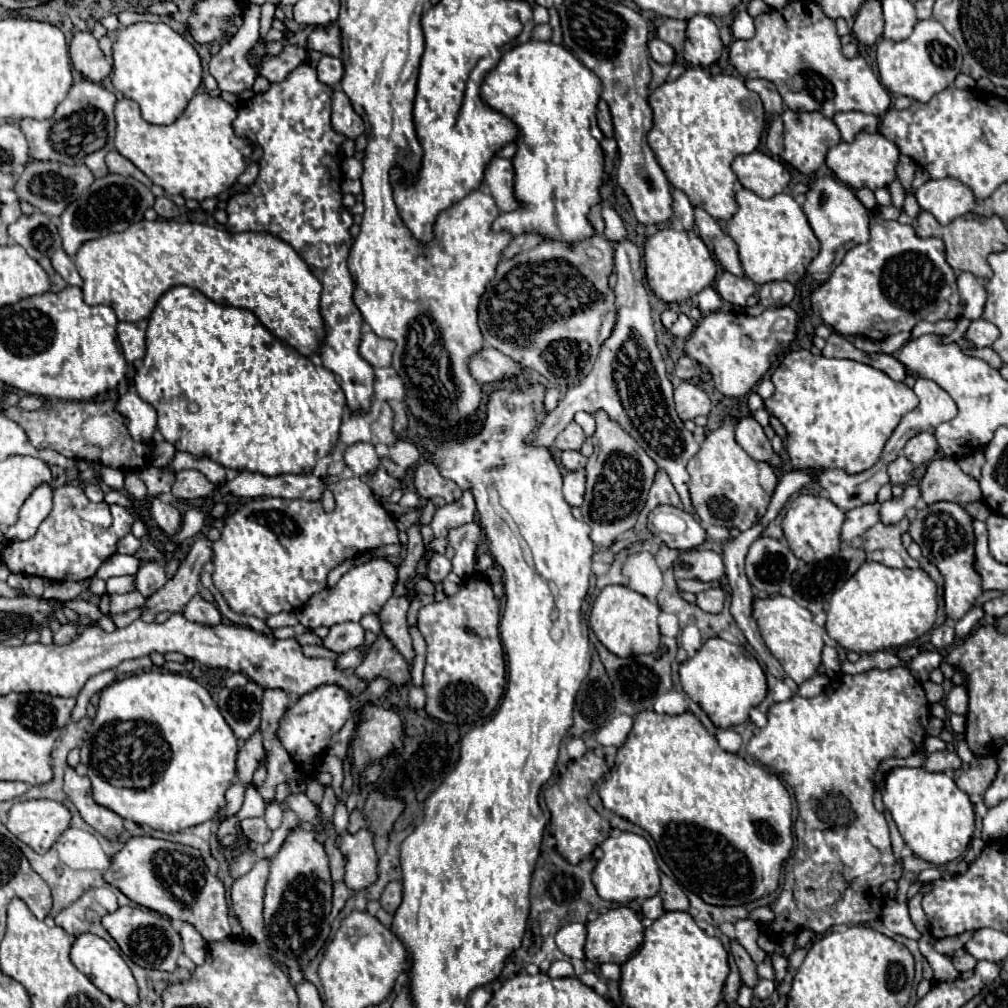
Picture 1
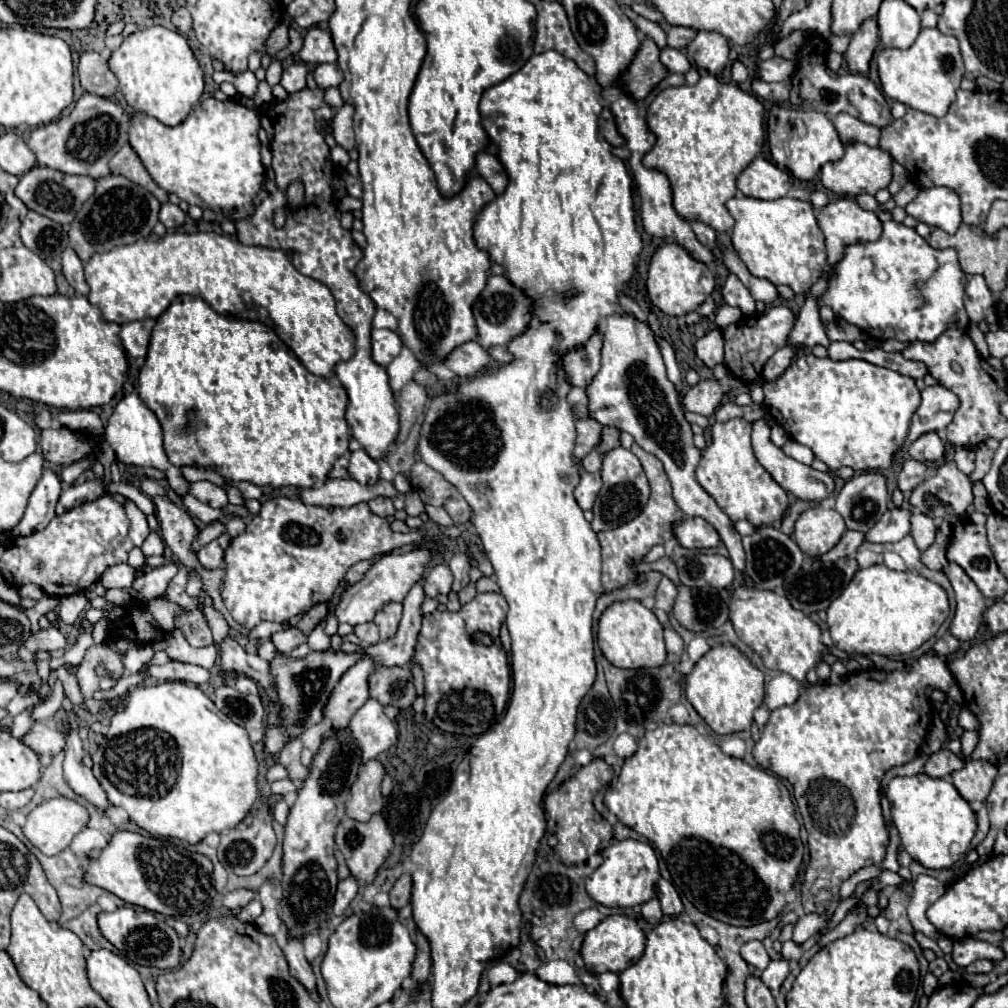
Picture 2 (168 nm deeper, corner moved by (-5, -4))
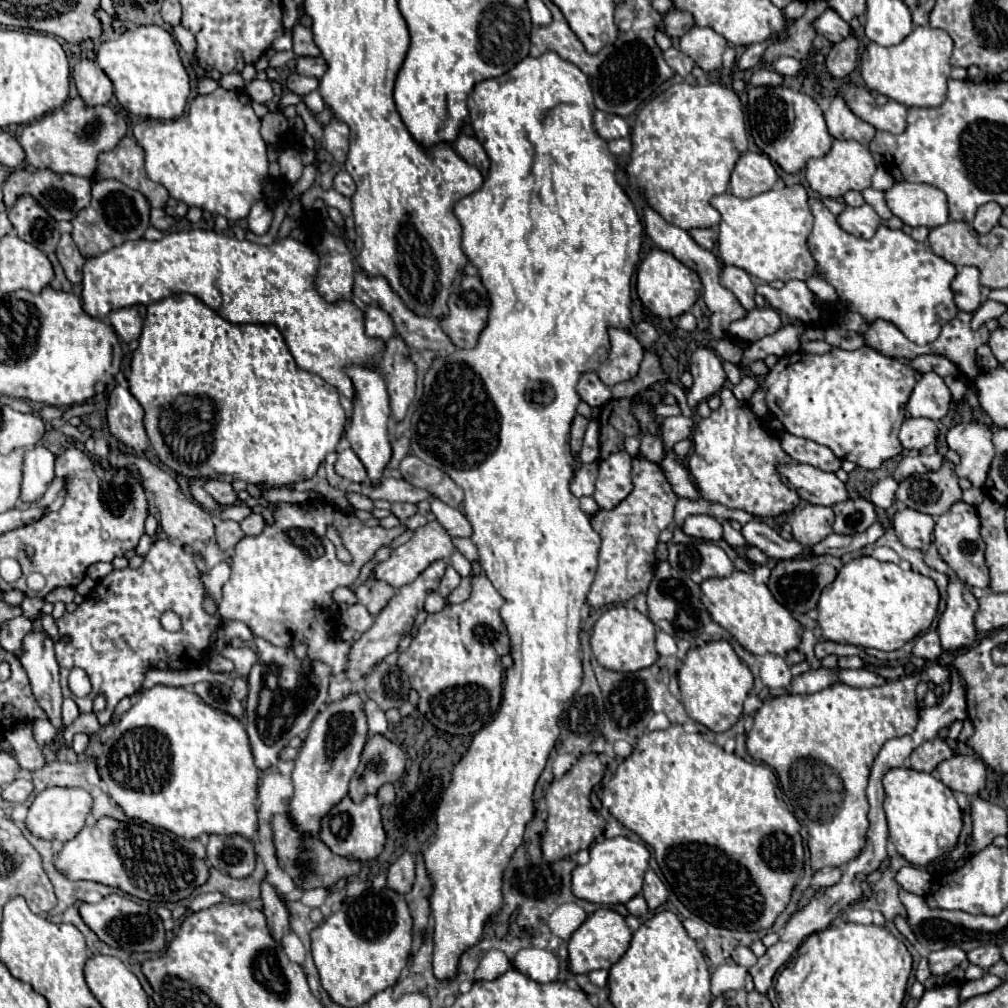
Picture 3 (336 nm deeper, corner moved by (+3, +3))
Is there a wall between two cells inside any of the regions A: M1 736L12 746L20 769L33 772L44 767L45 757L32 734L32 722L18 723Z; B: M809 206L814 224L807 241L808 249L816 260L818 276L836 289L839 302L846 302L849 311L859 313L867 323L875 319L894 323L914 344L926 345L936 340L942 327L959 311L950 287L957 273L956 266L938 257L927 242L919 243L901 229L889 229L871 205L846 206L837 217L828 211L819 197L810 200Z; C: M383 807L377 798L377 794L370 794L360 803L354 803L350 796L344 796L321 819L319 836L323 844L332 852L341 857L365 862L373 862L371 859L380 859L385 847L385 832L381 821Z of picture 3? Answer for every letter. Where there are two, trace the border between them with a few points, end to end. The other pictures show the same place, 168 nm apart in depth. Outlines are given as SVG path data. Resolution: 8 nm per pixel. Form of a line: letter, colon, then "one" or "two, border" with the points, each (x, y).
A: one
B: two, border (837, 217), (837, 222), (845, 230), (862, 238), (869, 238), (883, 223)
C: one

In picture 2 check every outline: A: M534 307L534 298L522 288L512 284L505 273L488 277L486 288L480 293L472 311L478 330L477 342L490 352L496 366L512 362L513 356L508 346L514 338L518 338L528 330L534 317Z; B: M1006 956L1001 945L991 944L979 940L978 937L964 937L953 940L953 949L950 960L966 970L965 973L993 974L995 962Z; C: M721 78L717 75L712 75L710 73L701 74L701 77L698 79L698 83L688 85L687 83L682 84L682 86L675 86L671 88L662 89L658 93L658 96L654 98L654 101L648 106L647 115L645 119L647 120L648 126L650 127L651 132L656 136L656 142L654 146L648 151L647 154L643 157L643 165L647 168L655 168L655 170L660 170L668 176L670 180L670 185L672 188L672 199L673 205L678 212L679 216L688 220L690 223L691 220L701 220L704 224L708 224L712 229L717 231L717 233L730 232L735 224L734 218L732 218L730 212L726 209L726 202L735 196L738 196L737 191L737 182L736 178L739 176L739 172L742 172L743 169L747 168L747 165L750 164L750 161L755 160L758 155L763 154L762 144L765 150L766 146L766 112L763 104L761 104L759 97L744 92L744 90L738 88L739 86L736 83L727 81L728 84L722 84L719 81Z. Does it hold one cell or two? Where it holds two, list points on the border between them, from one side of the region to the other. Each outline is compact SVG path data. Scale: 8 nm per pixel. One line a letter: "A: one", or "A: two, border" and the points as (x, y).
A: one
B: two, border (994, 962), (981, 958), (963, 967)
C: one

